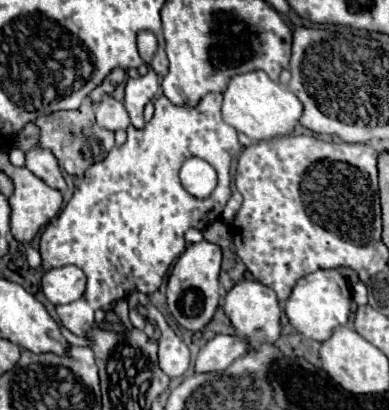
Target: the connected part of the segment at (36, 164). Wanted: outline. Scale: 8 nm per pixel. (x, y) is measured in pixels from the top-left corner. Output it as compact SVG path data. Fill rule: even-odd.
M34 148L34 150L26 152L26 168L30 172L34 172L40 180L44 180L50 188L56 188L60 192L66 190L66 182L62 178L58 162L50 150Z

